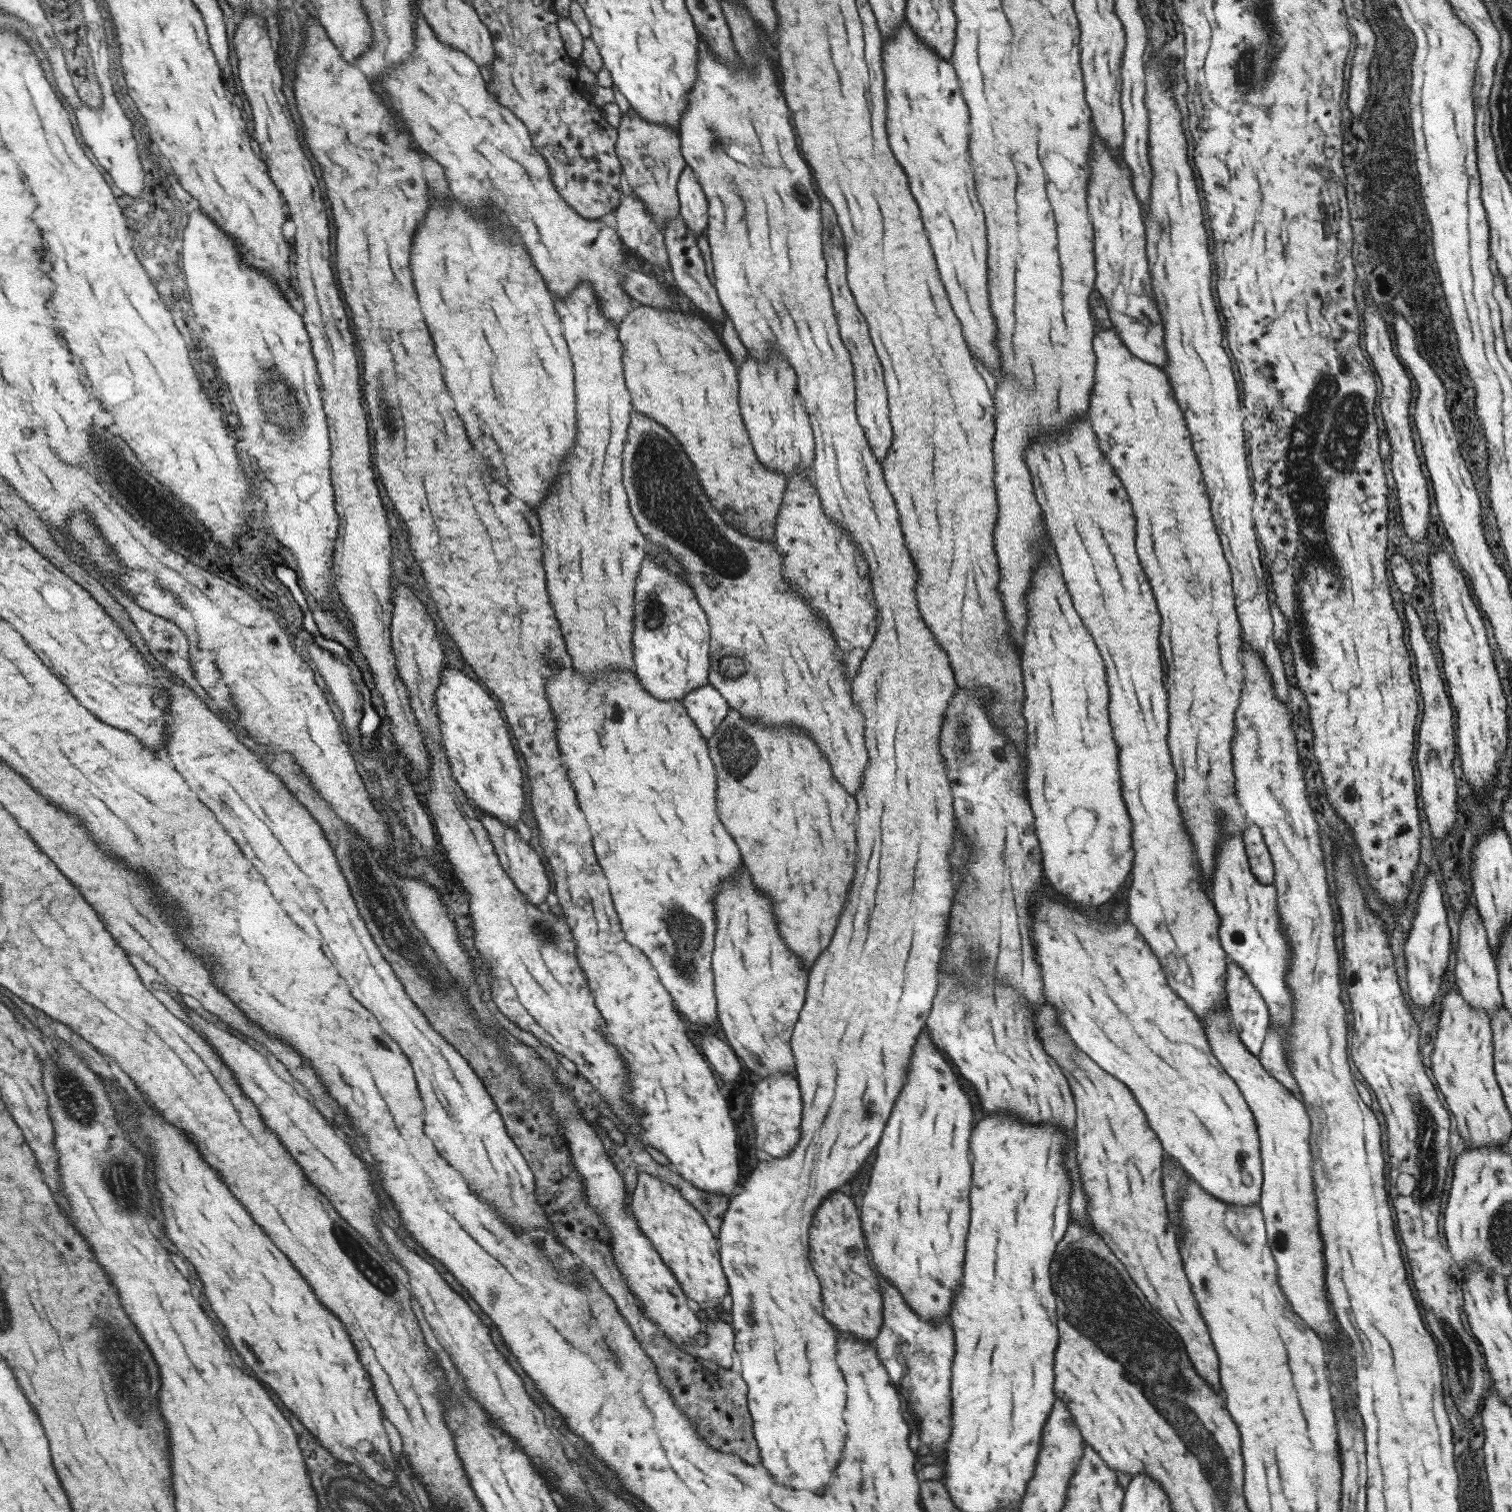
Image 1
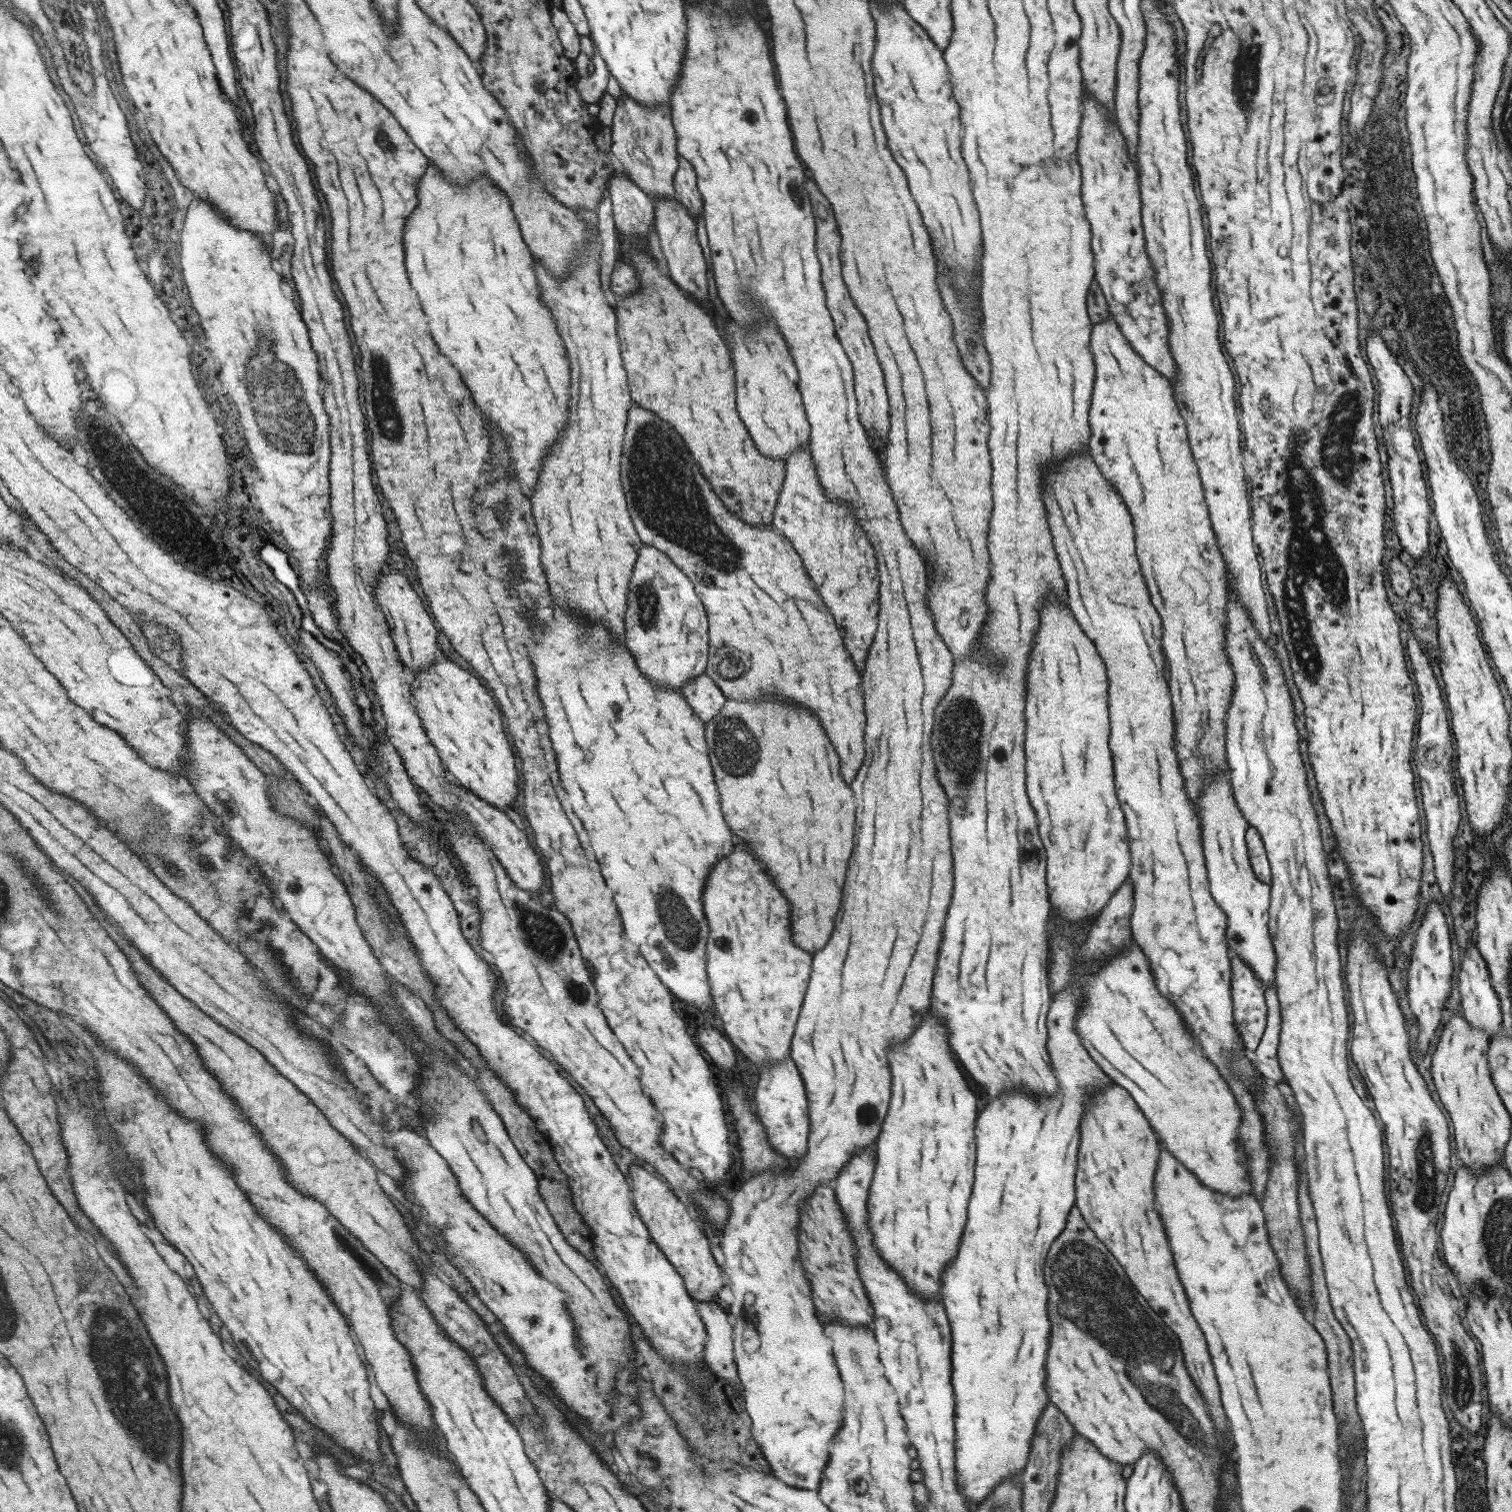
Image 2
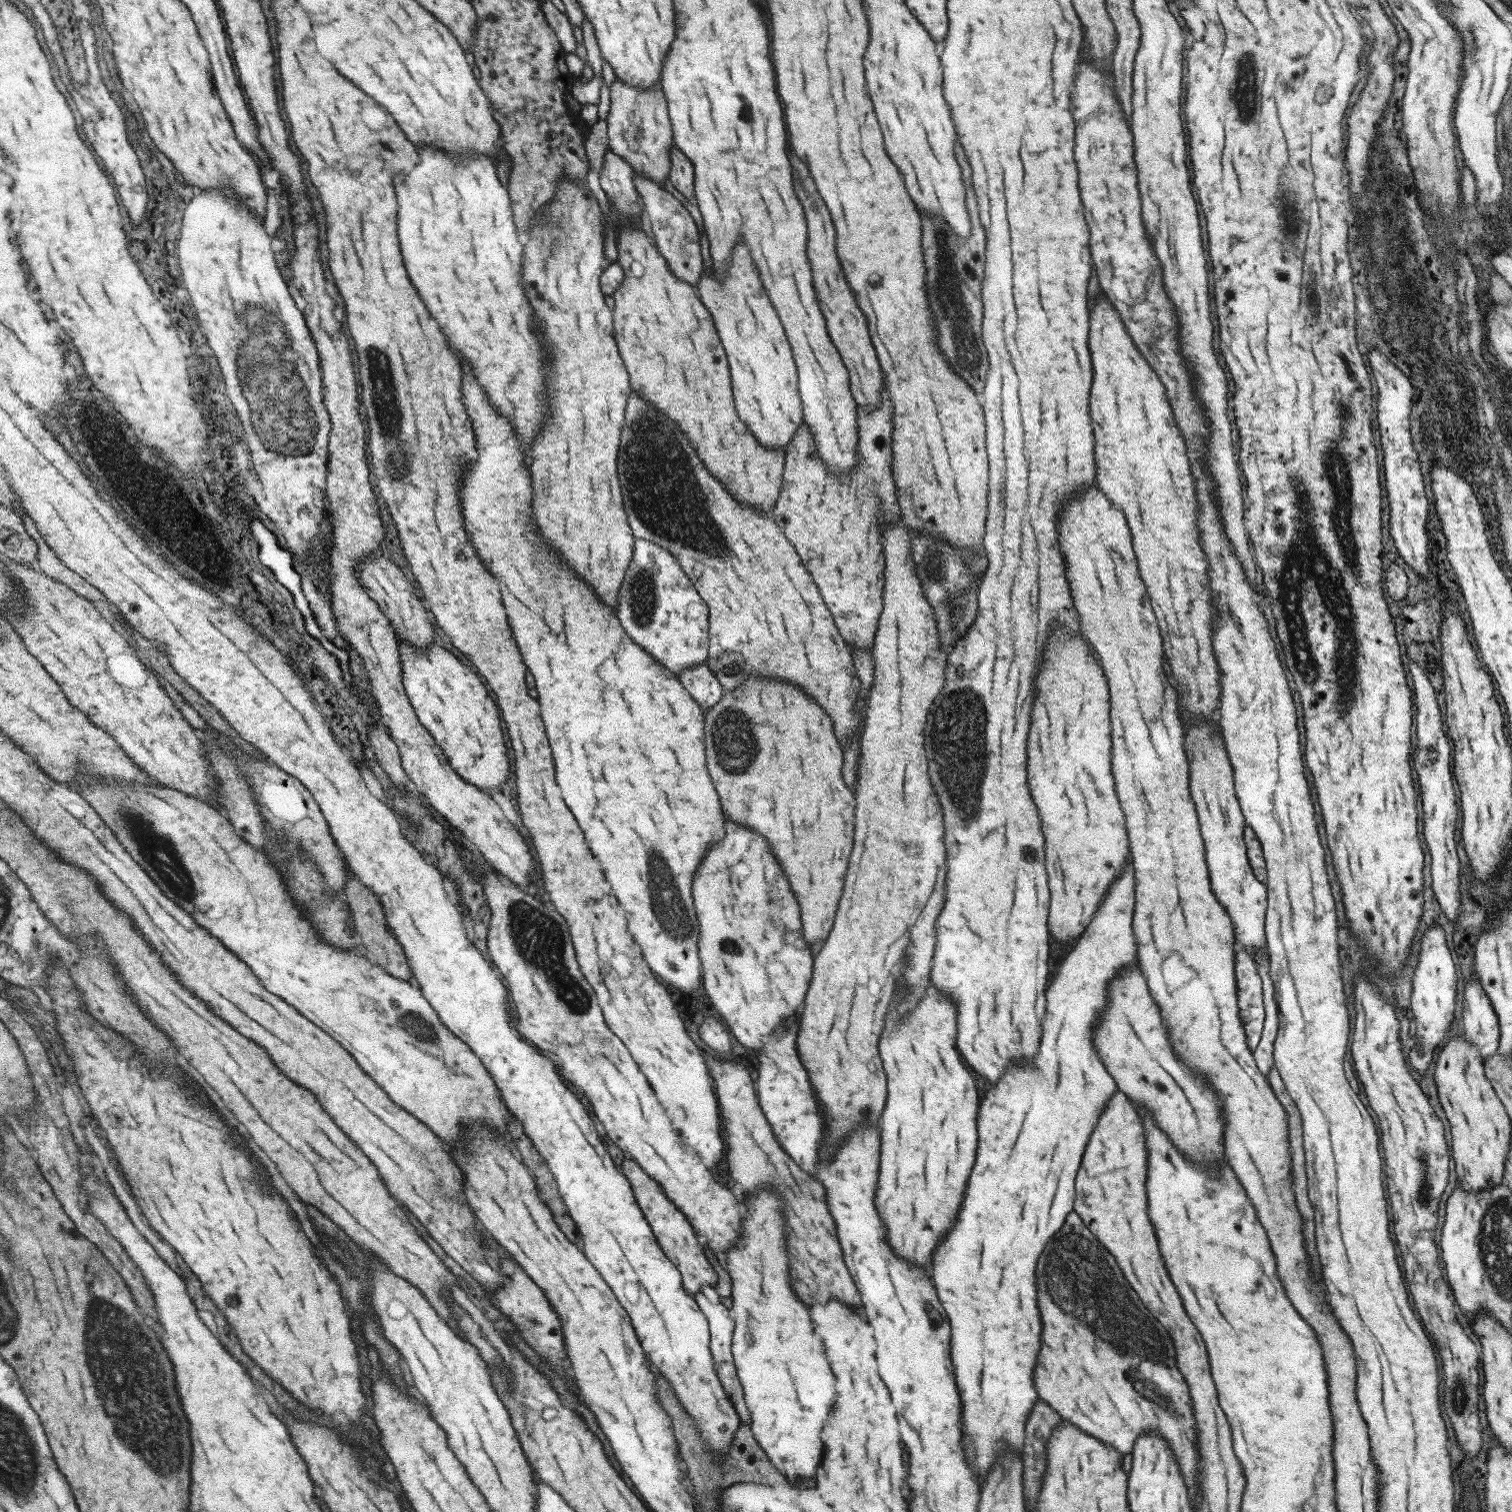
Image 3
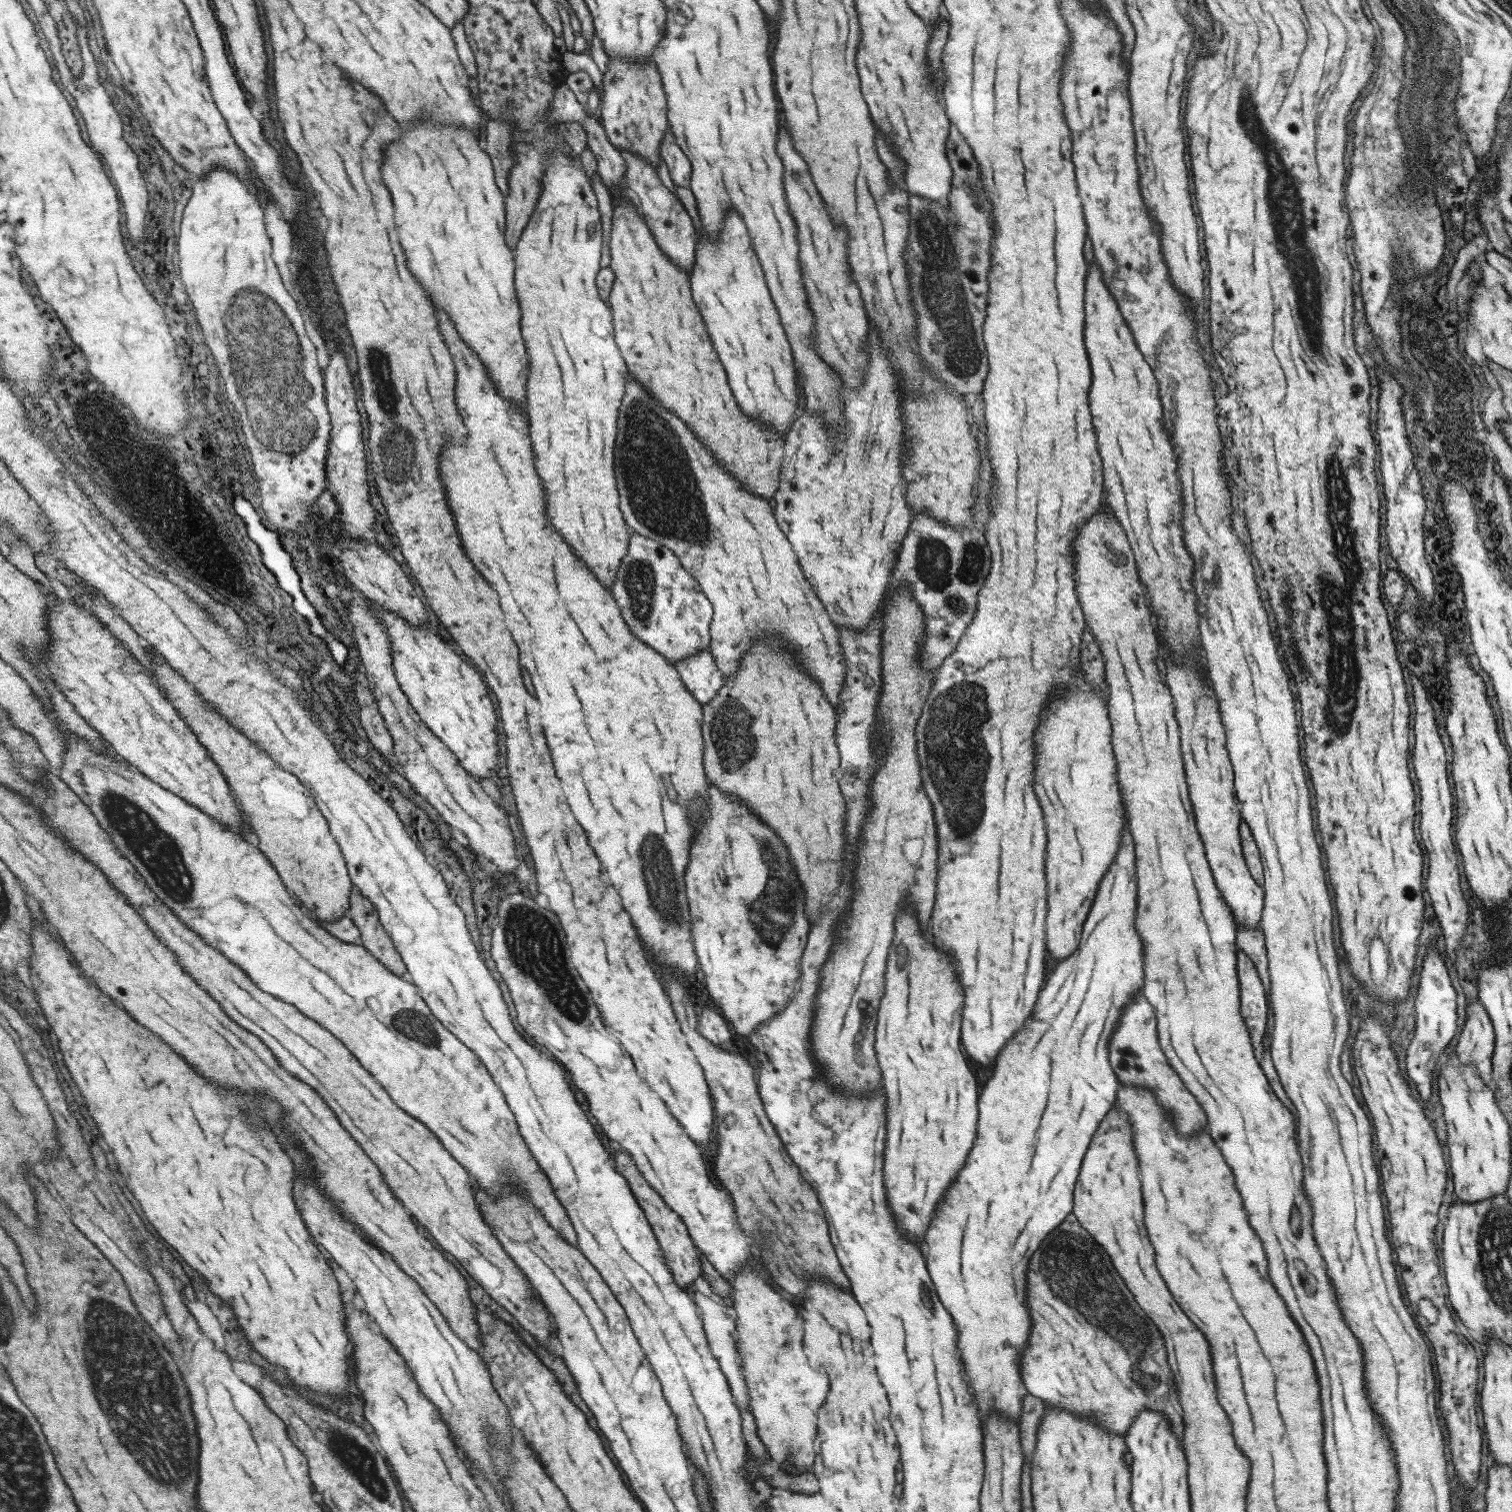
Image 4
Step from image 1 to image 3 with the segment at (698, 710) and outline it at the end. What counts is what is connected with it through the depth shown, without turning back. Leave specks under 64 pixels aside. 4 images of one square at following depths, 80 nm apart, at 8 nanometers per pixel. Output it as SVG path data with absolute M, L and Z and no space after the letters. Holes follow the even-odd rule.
M706 662L699 663L683 670L677 677L685 692L702 708L703 712L716 704L723 696L719 681L706 666Z

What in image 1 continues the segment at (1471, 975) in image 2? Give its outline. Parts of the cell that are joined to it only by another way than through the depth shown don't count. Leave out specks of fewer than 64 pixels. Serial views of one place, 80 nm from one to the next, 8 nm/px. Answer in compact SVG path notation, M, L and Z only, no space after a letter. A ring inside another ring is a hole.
M1465 901L1465 910L1458 920L1458 945L1455 953L1454 984L1458 993L1464 998L1465 1004L1474 1010L1482 1010L1491 1017L1496 1008L1502 1005L1502 994L1498 989L1496 962L1491 957L1487 946L1485 929L1475 905Z

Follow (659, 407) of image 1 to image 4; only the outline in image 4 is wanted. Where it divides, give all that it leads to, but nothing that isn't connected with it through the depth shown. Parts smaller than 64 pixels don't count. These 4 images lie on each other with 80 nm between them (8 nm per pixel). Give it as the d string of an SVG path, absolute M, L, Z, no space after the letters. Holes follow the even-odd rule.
M611 195L611 198L613 218L609 231L611 256L608 267L613 273L613 282L610 284L608 301L612 310L616 343L621 349L628 372L661 406L685 422L715 461L726 468L744 486L746 492L762 499L771 499L778 487L784 439L773 429L764 428L757 419L742 413L727 384L725 371L706 333L703 319L691 298L686 272L675 266L659 250L652 231L639 218L635 206L627 197Z

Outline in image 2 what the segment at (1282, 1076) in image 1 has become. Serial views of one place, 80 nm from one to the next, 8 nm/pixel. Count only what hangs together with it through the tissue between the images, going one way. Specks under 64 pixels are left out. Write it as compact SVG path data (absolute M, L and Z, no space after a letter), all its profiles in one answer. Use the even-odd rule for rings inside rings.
M1271 985L1264 988L1264 1003L1266 1006L1266 1023L1262 1037L1251 1053L1250 1059L1255 1069L1268 1082L1276 1084L1278 1081L1282 1081L1284 1083L1276 1057L1281 1021L1280 1012L1276 999L1276 989L1272 989Z

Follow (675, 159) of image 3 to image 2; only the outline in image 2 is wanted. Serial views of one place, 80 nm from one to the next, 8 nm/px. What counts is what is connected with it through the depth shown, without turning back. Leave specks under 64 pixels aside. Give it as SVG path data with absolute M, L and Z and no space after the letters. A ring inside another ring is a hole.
M677 155L677 170L673 173L675 200L685 208L685 212L695 220L702 214L703 199L696 186L696 177L692 166L682 156Z

